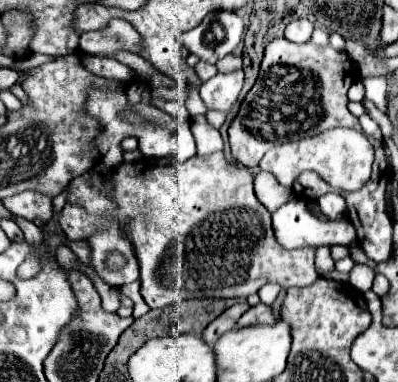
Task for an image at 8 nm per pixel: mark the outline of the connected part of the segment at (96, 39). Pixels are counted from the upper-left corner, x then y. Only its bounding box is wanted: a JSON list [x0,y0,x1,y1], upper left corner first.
[79,19,139,55]

